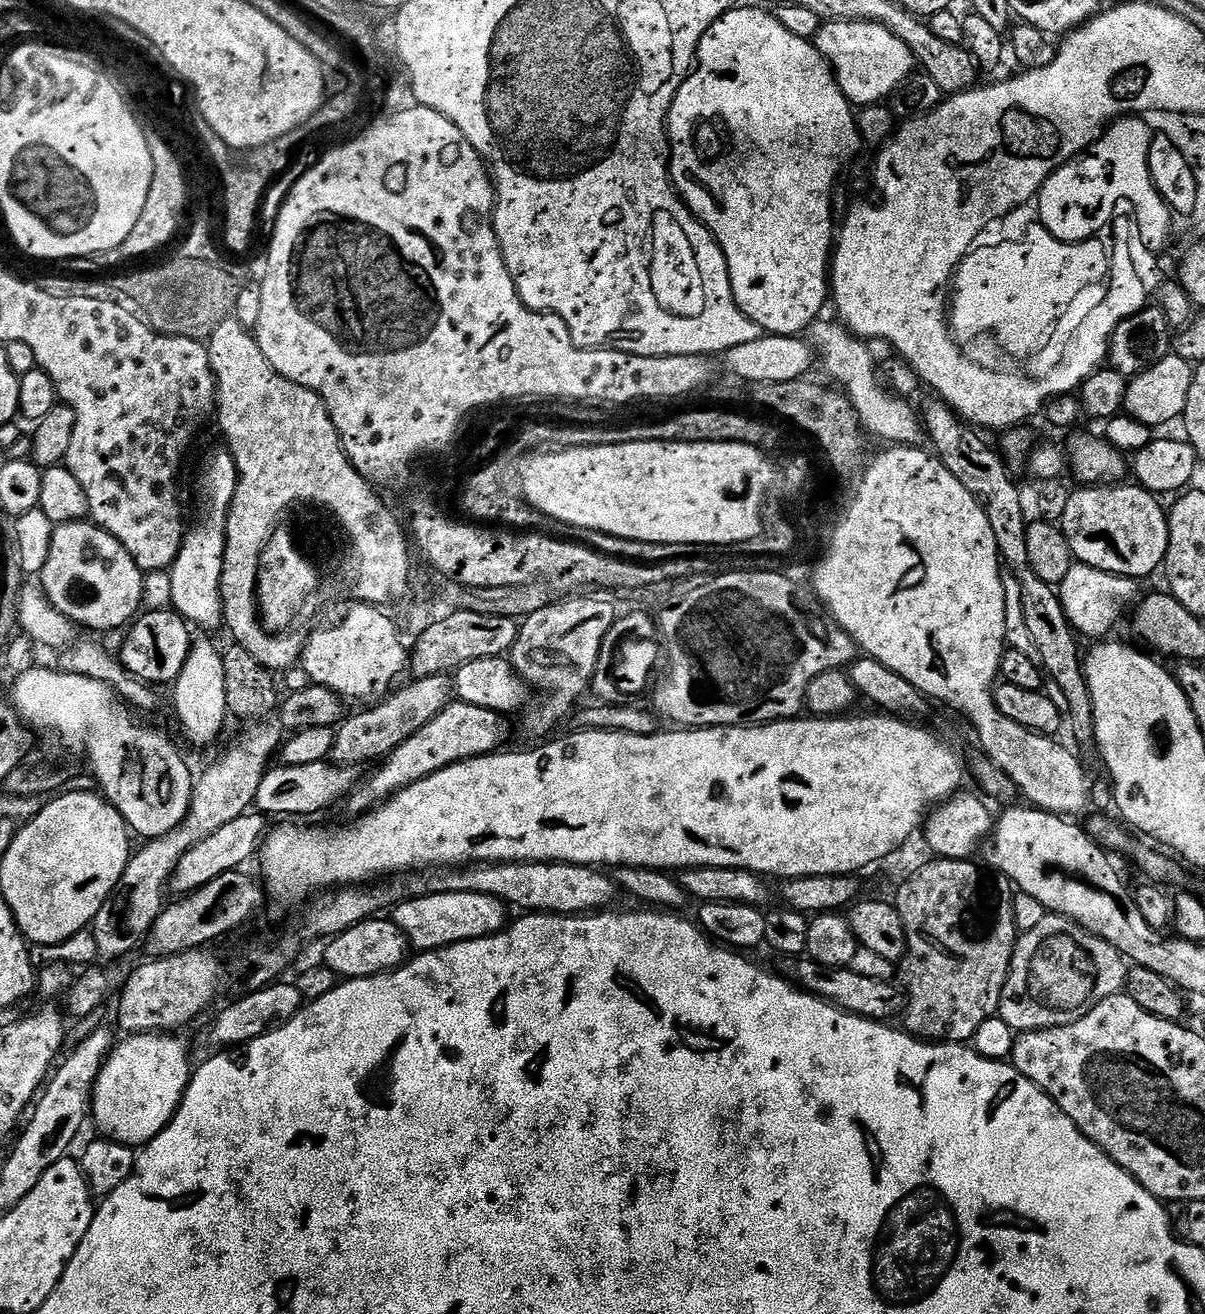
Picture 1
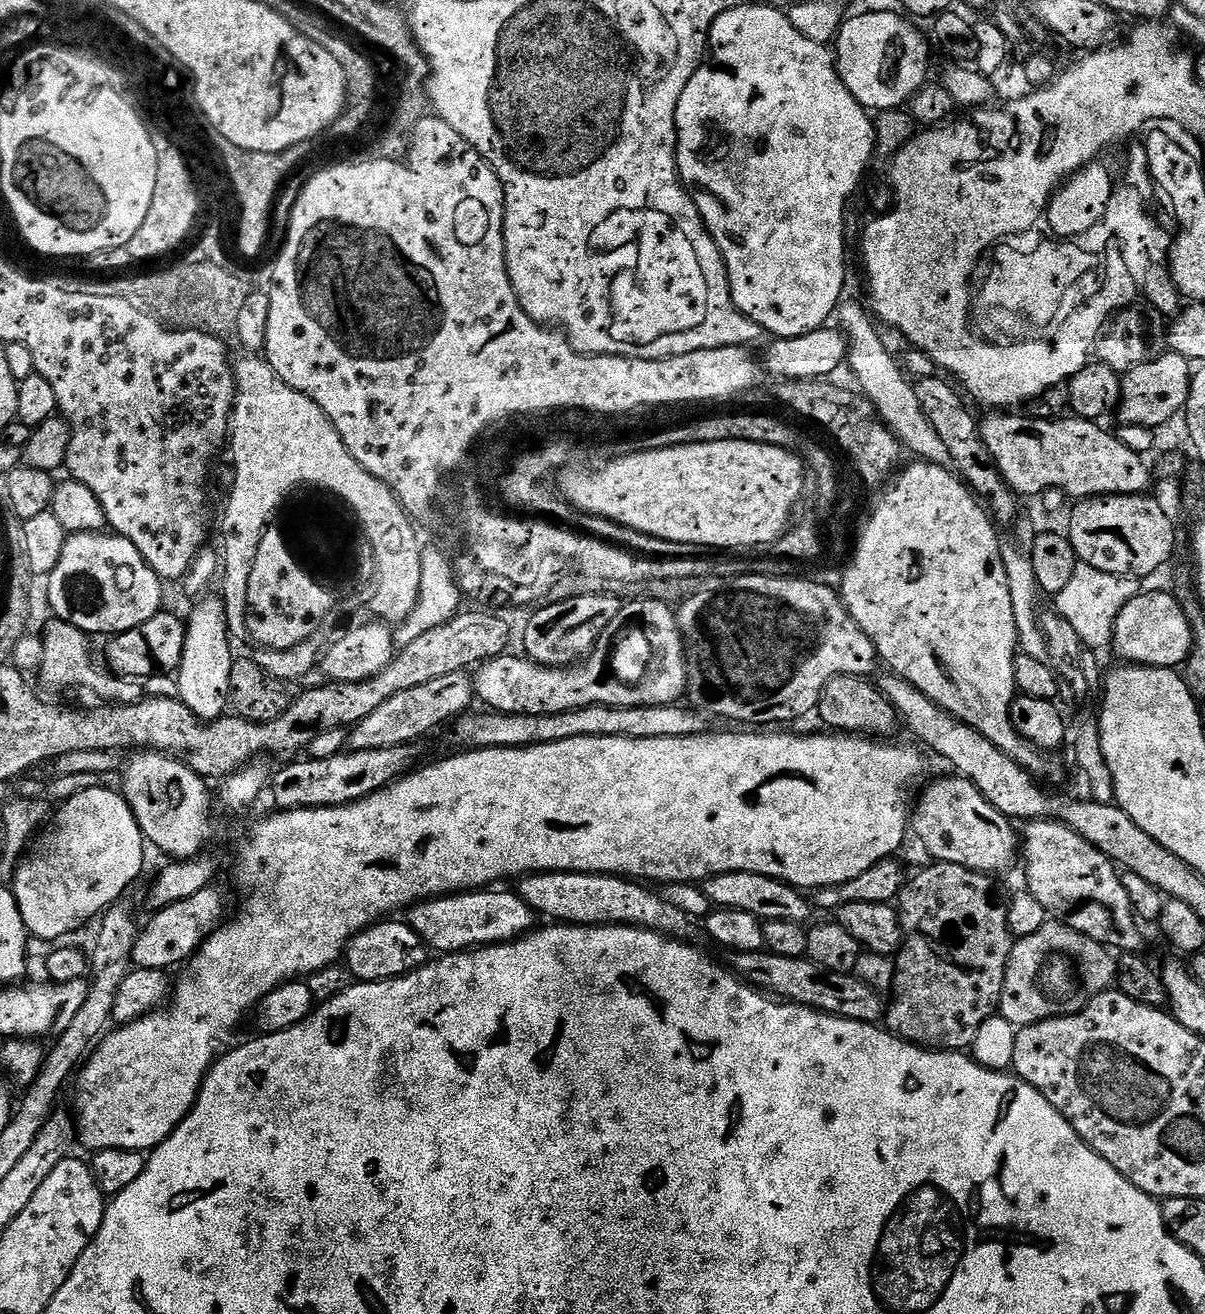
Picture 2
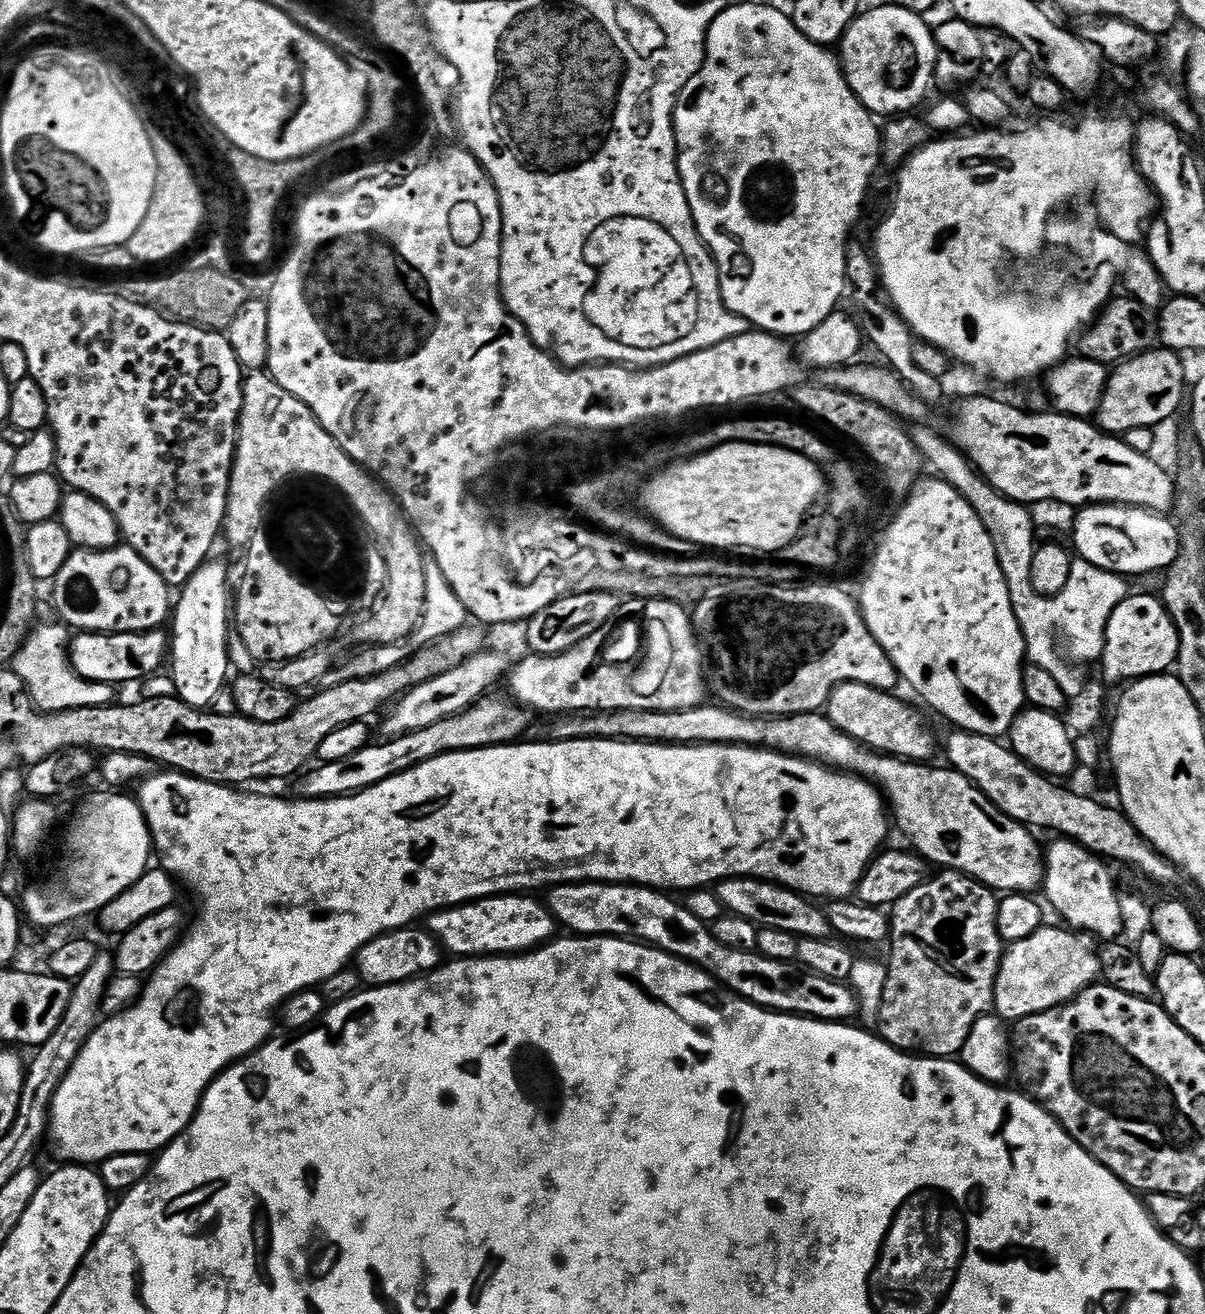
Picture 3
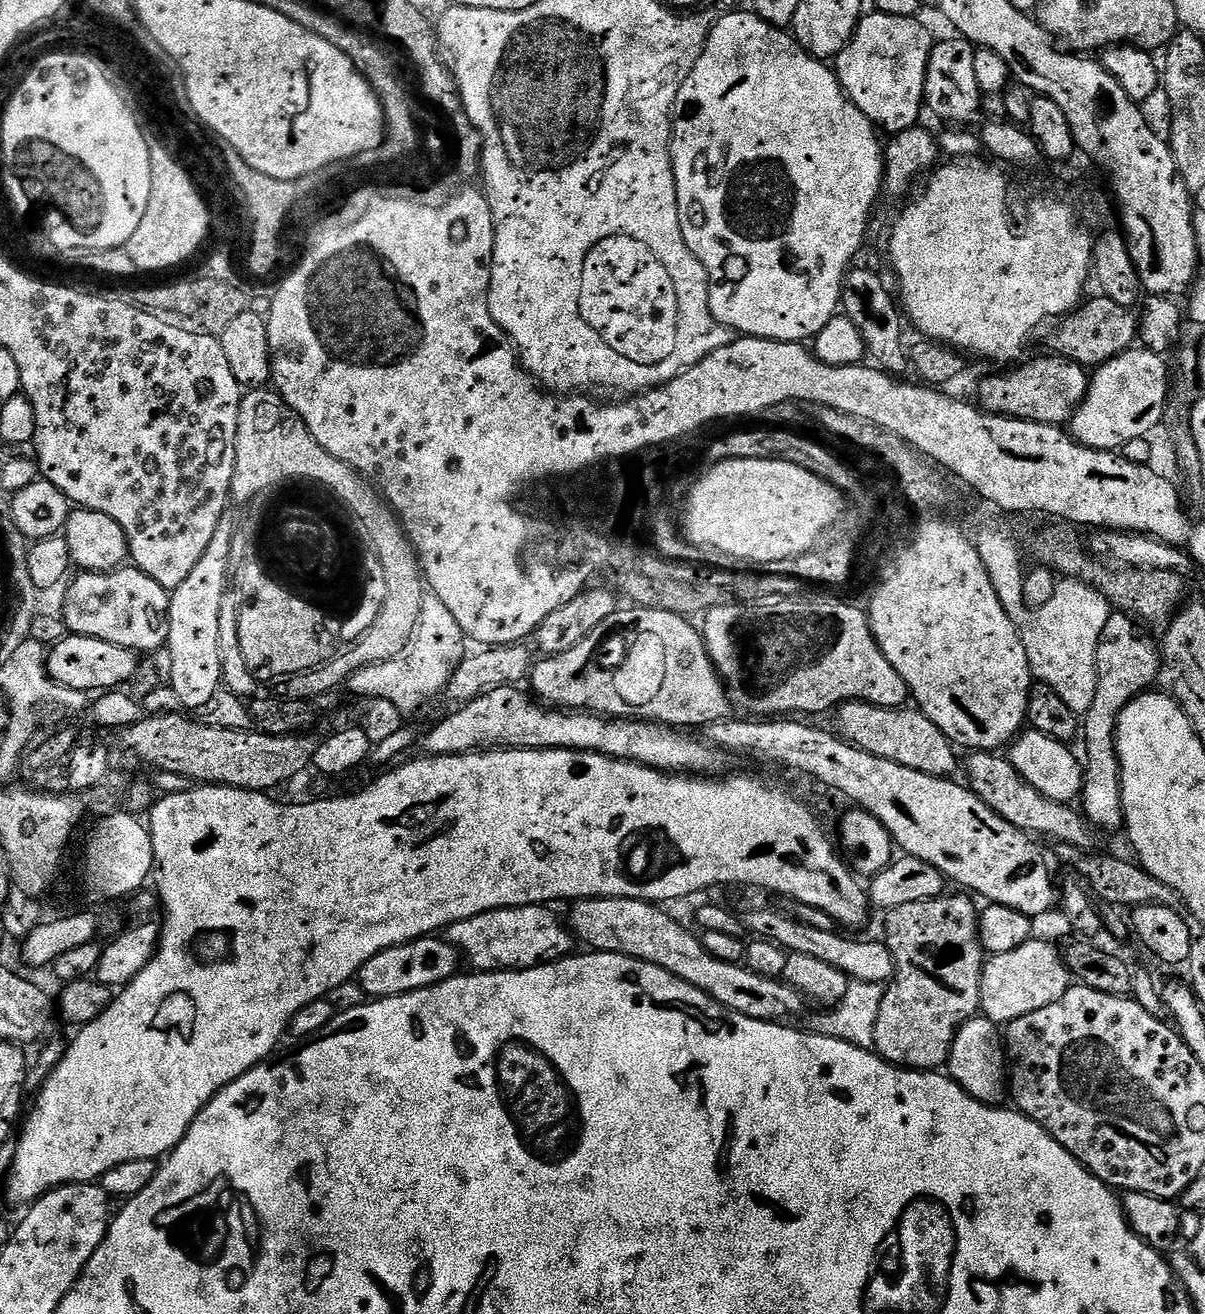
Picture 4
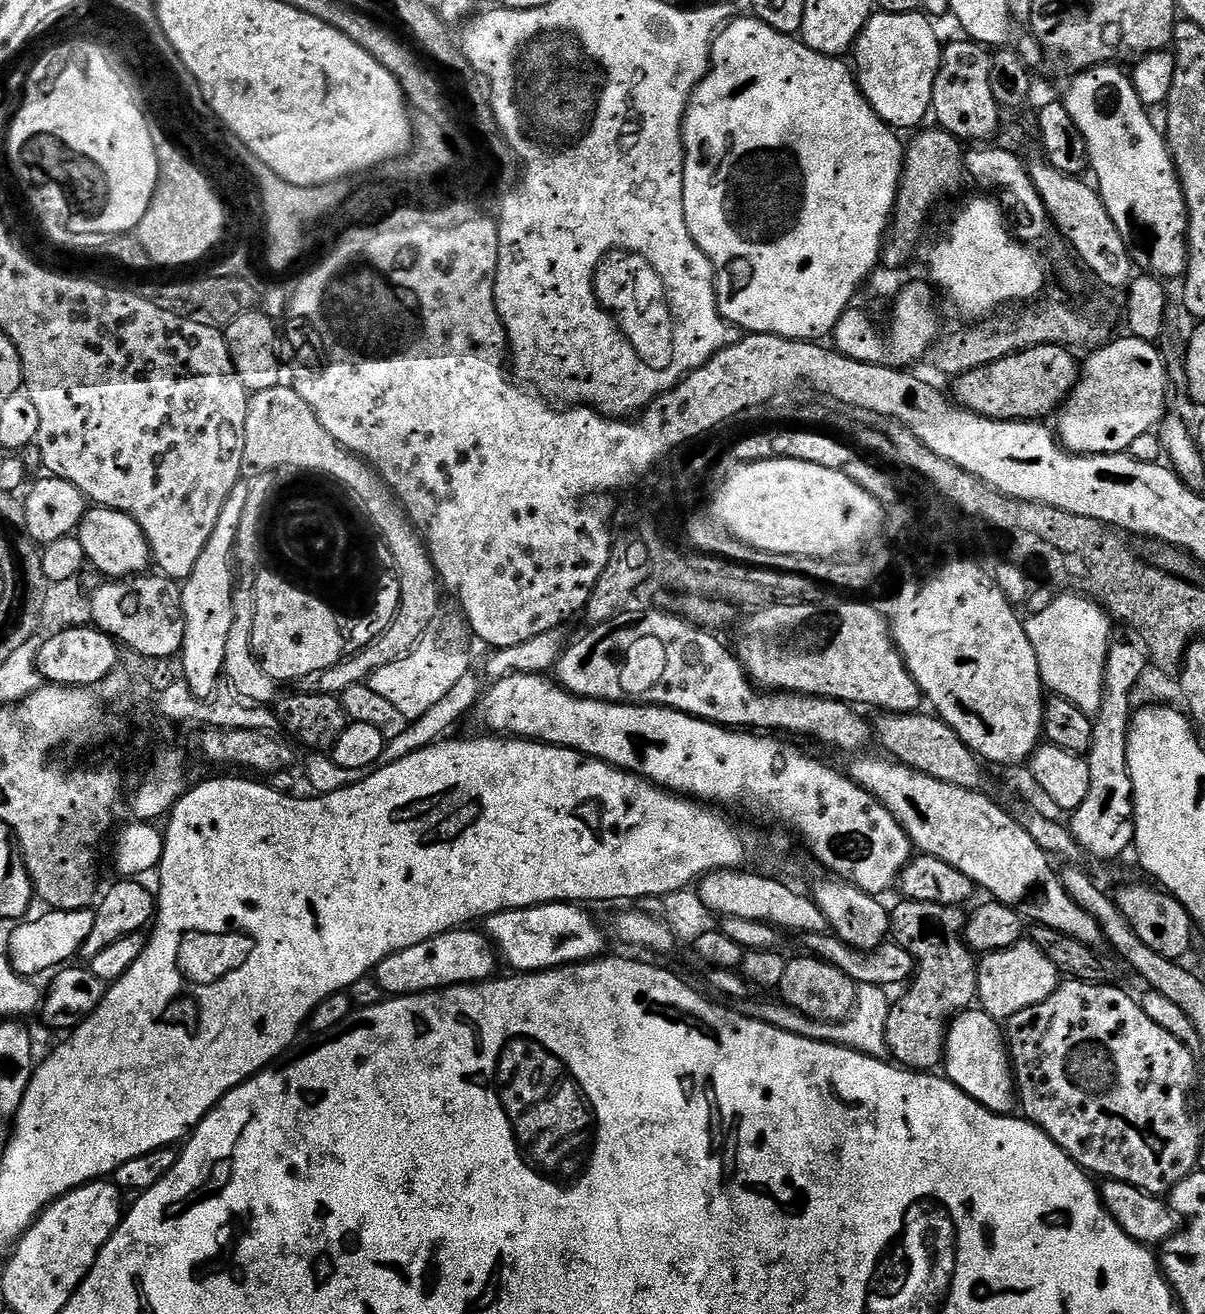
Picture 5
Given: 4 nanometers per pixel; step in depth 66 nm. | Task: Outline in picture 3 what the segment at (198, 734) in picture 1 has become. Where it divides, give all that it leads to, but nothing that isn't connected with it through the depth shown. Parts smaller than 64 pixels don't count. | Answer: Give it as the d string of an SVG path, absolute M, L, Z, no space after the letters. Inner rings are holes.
M217 558L209 559L179 589L170 620L170 668L176 683L175 695L192 708L207 709L220 696L224 679L228 676L228 628L230 632L230 592L228 596L228 568Z

